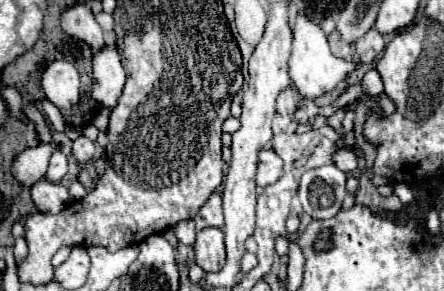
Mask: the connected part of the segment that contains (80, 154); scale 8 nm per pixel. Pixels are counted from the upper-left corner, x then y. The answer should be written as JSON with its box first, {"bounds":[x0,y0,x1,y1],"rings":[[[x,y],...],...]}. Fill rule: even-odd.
{"bounds":[72,135,96,163],"rings":[[[80,135],[80,137],[74,141],[72,153],[74,153],[74,157],[76,157],[80,163],[90,161],[90,159],[92,159],[92,155],[94,155],[94,151],[96,151],[96,143],[94,143],[94,141],[90,141],[88,137]]]}

